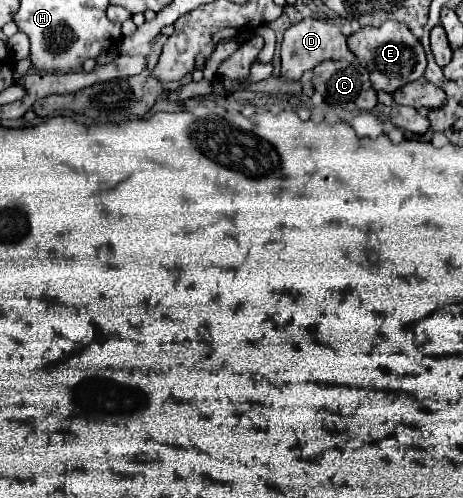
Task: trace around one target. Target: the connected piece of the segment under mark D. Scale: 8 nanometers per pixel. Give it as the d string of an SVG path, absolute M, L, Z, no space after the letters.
M306 17L300 23L290 25L286 29L286 35L282 41L282 75L286 79L298 81L304 75L304 71L314 69L318 63L322 63L326 59L354 61L354 53L348 49L348 37L340 31L338 25L322 21L322 19Z

